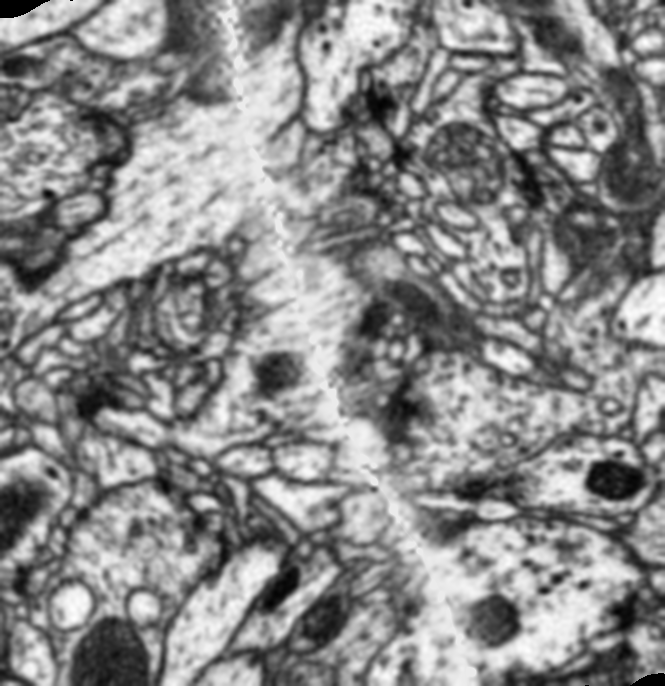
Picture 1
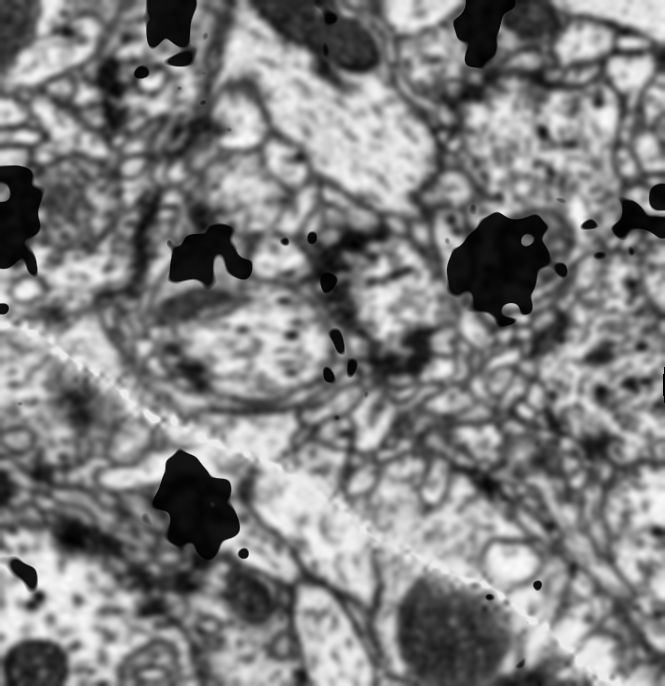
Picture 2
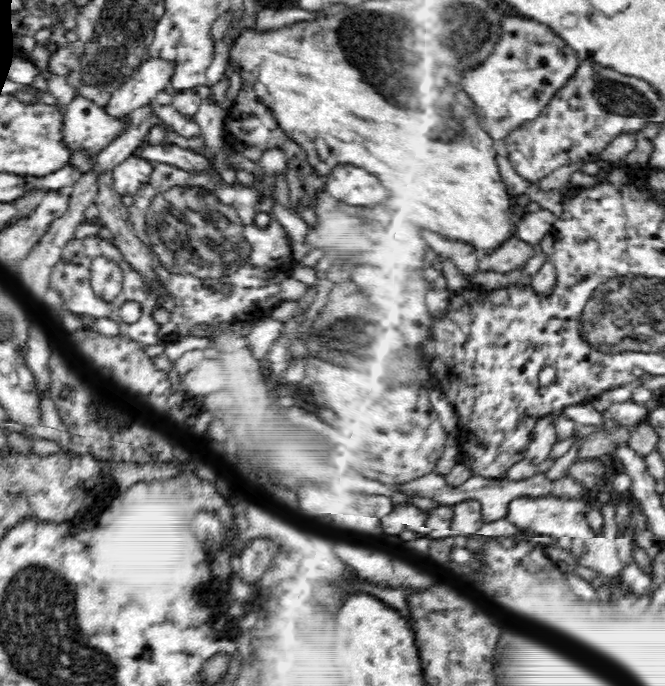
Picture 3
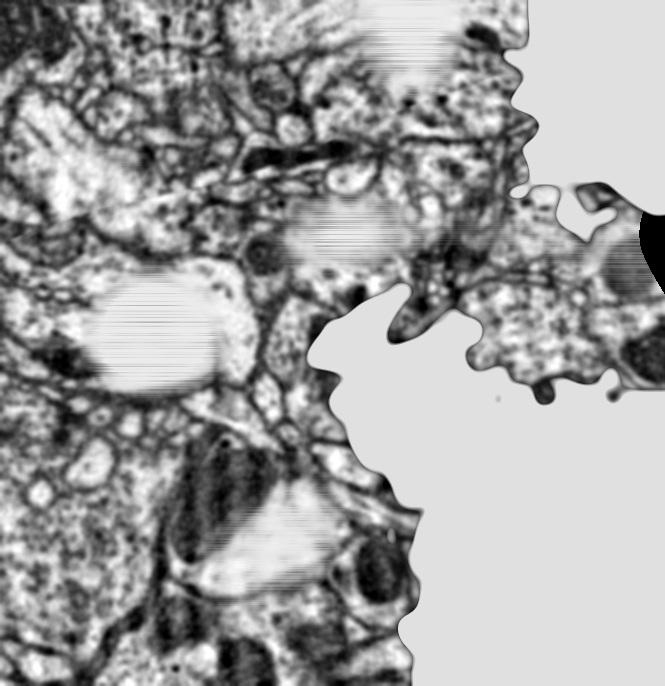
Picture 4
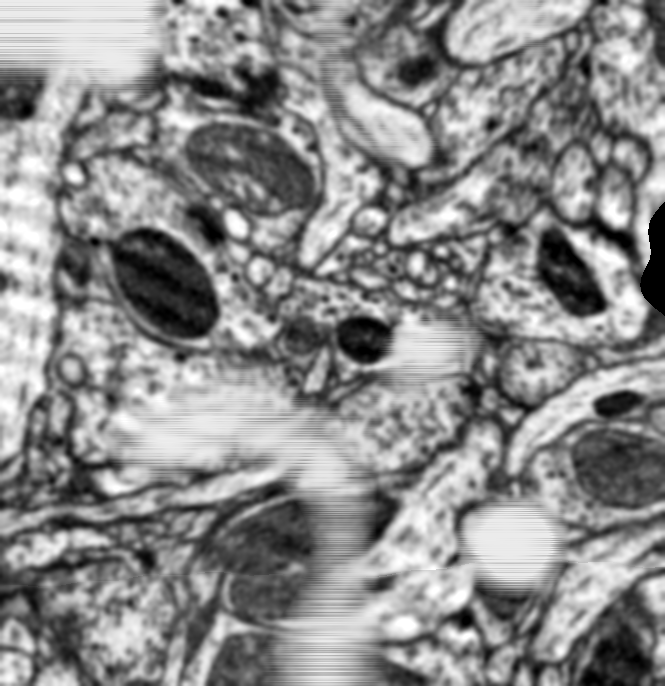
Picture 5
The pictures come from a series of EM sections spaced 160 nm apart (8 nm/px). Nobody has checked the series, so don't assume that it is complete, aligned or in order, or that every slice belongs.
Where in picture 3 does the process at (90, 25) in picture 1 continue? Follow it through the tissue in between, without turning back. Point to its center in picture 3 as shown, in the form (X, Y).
(528, 65)

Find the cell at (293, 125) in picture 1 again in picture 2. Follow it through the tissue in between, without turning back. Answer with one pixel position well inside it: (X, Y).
(287, 163)

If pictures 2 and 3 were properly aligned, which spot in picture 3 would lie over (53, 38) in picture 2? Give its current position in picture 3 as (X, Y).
(177, 46)

